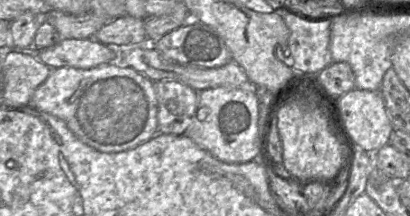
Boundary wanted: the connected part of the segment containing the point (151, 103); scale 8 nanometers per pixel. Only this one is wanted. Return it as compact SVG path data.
M112 62L91 69L59 67L35 90L30 105L66 122L68 128L85 144L104 153L135 148L157 134L157 99L153 81L132 67Z

